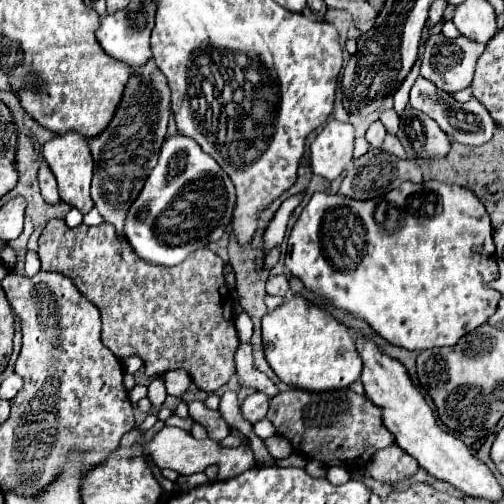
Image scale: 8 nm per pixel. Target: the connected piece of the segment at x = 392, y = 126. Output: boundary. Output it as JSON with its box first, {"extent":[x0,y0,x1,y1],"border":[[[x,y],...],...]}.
{"extent":[380,109,398,133],"border":[[[388,109],[384,113],[380,113],[380,121],[382,125],[390,131],[390,133],[396,133],[398,131],[398,113],[394,109]]]}

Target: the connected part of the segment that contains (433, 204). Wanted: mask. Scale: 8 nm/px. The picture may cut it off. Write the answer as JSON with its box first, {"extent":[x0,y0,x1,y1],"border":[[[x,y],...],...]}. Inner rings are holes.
{"extent":[286,181,502,351],"border":[[[406,181],[398,189],[392,189],[390,193],[386,193],[384,197],[370,199],[370,201],[354,201],[354,199],[344,197],[344,195],[314,193],[310,203],[300,213],[296,225],[292,227],[288,245],[290,245],[290,253],[286,255],[286,267],[290,269],[290,273],[294,277],[302,279],[302,283],[310,291],[324,295],[334,307],[346,309],[352,315],[364,319],[388,343],[404,347],[404,349],[422,351],[422,349],[432,349],[432,347],[454,345],[460,337],[464,337],[466,333],[470,333],[476,327],[484,325],[488,321],[488,317],[496,311],[498,301],[502,299],[500,293],[494,291],[488,285],[490,281],[494,281],[498,277],[498,263],[494,259],[490,215],[484,209],[484,205],[480,203],[480,199],[476,199],[476,195],[472,195],[472,191],[468,191],[468,189],[460,187],[460,185],[448,185],[448,183],[442,183],[442,181],[424,181],[424,183],[410,183],[410,181]]]}

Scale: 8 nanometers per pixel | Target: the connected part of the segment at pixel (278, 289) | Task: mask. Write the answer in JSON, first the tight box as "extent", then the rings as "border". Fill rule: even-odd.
{"extent":[266,275,290,297],"border":[[[270,275],[268,281],[266,281],[266,293],[268,295],[286,297],[288,289],[290,289],[290,283],[288,283],[288,277],[286,275]]]}

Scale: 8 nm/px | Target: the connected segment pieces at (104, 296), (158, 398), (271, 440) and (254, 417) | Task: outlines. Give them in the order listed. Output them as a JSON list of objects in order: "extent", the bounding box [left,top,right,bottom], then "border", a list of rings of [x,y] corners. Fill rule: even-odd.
[{"extent":[38,219,240,393],"border":[[[52,219],[46,223],[40,241],[38,255],[44,271],[58,271],[72,279],[78,291],[98,307],[102,315],[102,343],[120,359],[128,359],[130,355],[138,355],[144,359],[146,375],[158,377],[166,371],[184,369],[188,371],[192,383],[206,393],[216,391],[226,385],[232,373],[236,373],[234,353],[240,345],[238,333],[234,327],[234,309],[230,293],[224,283],[222,267],[224,261],[212,253],[208,247],[194,251],[184,259],[184,263],[176,267],[156,267],[152,263],[144,263],[126,239],[120,239],[112,225],[104,227],[88,227],[80,225],[68,229],[68,225],[60,219]]]},{"extent":[148,377,166,411],"border":[[[160,377],[154,379],[154,381],[148,385],[148,399],[152,401],[152,409],[154,409],[154,411],[158,411],[160,405],[164,403],[164,399],[166,399],[166,389],[164,389],[164,383],[162,383]]]},{"extent":[264,437,292,459],"border":[[[268,437],[268,439],[264,439],[264,445],[266,445],[268,453],[276,459],[284,459],[292,453],[292,445],[284,437]]]},{"extent":[240,393,268,423],"border":[[[254,393],[250,397],[244,399],[240,411],[242,411],[242,417],[250,423],[256,423],[260,419],[266,417],[266,411],[268,411],[268,397],[264,393]]]}]

